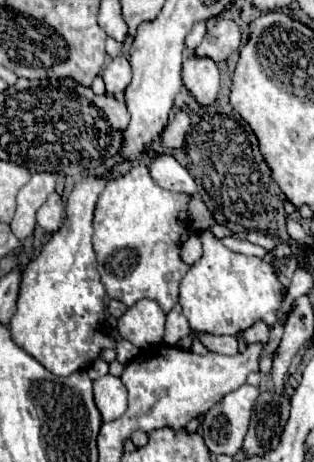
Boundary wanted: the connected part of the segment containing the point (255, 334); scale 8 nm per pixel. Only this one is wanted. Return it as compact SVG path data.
M255 321L255 325L249 327L249 329L243 333L243 339L245 339L245 343L257 343L257 341L267 343L269 333L271 333L271 329L269 329L267 323L263 323L263 321Z

